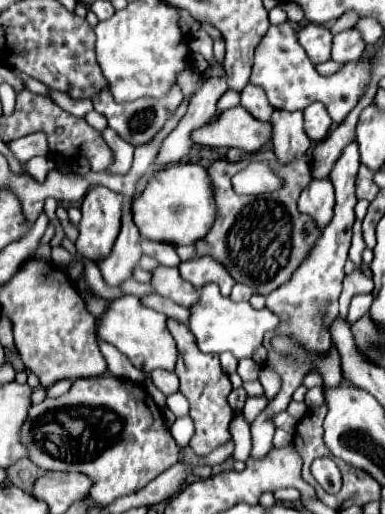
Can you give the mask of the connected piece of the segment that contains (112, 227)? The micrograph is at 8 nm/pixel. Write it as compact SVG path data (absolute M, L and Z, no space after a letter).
M94 186L88 190L88 194L84 196L84 202L82 202L82 220L78 224L80 234L76 240L76 250L80 256L84 256L92 262L100 262L104 256L108 256L112 252L114 240L118 238L118 232L120 232L122 202L124 202L122 194L112 192L104 186Z

